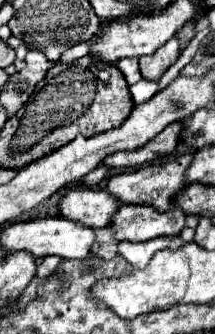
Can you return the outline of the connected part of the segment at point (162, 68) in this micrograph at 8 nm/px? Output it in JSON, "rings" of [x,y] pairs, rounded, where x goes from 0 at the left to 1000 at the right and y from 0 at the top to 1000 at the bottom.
{"rings":[[[809,108],[753,144],[735,144],[735,156],[716,156],[716,168],[651,174],[651,216],[679,240],[735,246],[744,228],[828,180],[828,168],[837,168],[837,126]]]}

